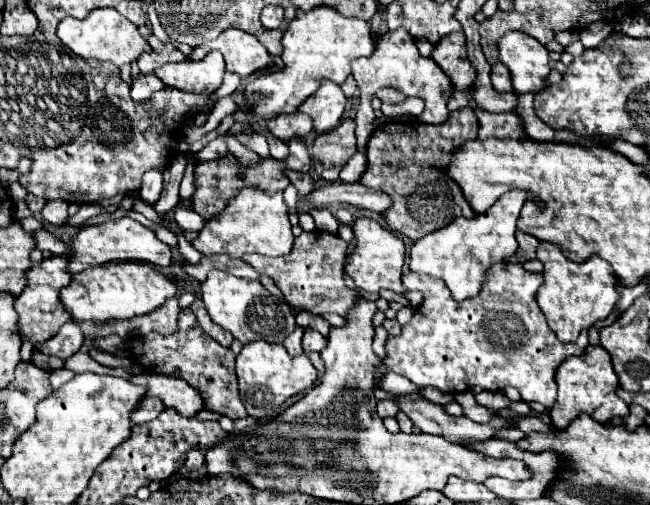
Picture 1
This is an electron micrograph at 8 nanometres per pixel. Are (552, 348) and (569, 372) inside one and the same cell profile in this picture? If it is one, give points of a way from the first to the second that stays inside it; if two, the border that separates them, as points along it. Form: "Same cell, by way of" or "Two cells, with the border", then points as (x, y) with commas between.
Two cells, with the border (552, 408), (558, 396), (555, 376), (559, 366), (562, 366), (562, 363), (566, 362), (567, 358), (581, 356), (587, 346), (590, 345)

